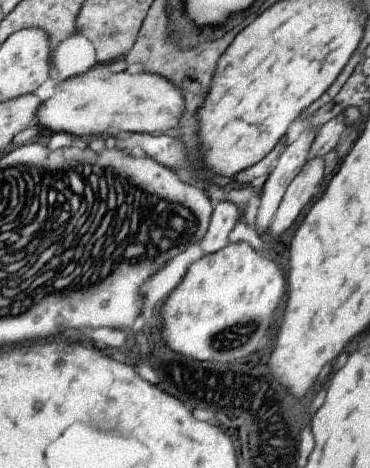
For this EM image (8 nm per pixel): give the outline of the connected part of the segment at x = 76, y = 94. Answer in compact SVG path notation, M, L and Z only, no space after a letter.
M107 69L91 70L78 76L60 79L59 84L55 87L54 95L39 104L35 114L35 125L41 125L49 131L63 131L71 135L79 135L79 137L93 135L93 133L103 135L107 131L109 131L109 135L119 133L119 131L129 131L129 133L173 131L183 110L184 103L181 91L170 81L157 74L142 72L132 75L126 71L114 73Z

